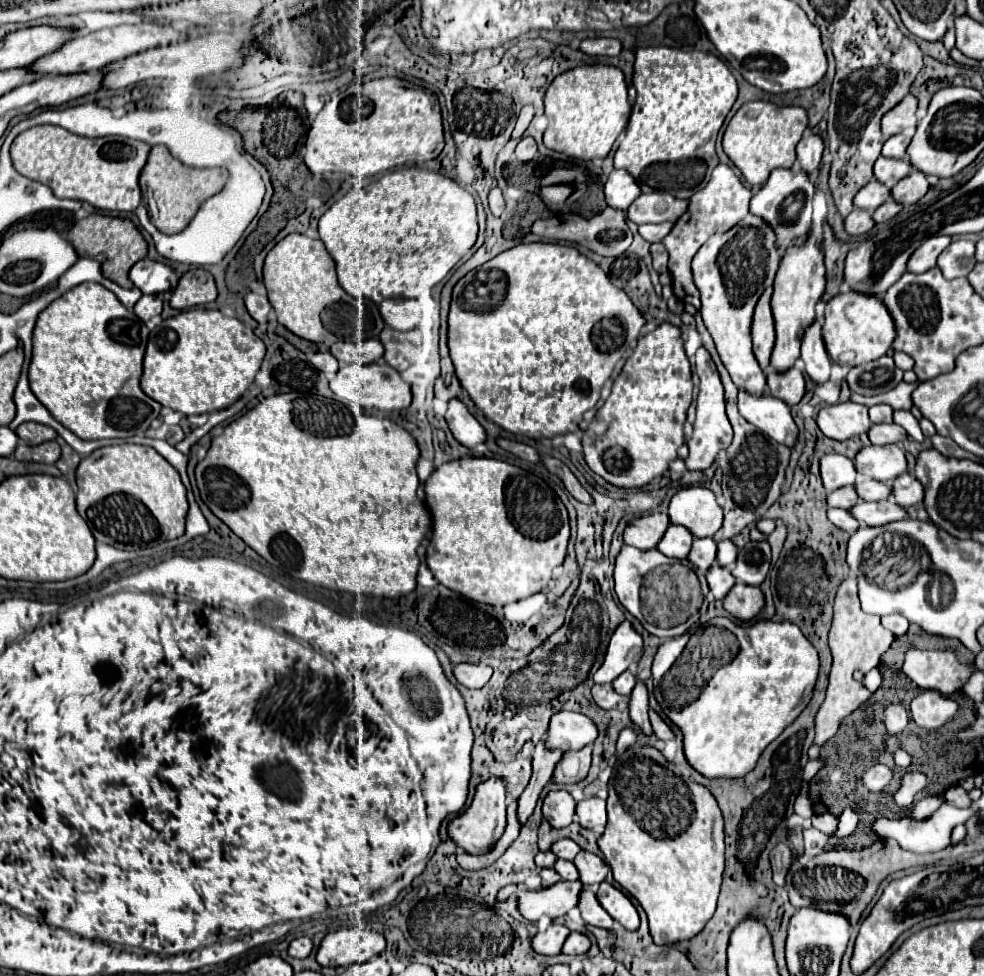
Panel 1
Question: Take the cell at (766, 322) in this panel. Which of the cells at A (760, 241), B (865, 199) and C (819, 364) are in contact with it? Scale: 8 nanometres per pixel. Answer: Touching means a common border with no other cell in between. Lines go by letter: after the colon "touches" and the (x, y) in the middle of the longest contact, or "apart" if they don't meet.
A: touches (750, 331)
B: apart
C: apart

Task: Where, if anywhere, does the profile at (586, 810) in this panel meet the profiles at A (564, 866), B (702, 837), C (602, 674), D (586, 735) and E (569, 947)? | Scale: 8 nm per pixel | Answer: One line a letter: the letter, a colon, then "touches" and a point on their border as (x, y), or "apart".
A: apart
B: touches (606, 820)
C: apart
D: apart
E: apart

